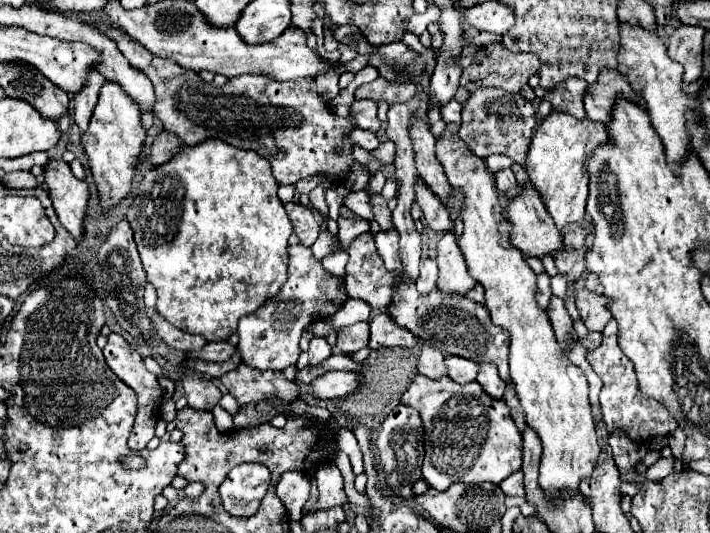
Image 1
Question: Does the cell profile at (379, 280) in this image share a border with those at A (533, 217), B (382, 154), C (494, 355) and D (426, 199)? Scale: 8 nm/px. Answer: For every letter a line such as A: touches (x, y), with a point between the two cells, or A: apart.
A: apart
B: apart
C: touches (386, 270)
D: apart

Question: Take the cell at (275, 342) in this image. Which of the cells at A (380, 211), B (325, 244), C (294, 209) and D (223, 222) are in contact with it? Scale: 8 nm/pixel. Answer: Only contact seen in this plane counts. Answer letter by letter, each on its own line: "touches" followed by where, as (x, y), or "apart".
A: apart
B: touches (314, 255)
C: touches (305, 244)
D: touches (273, 296)

